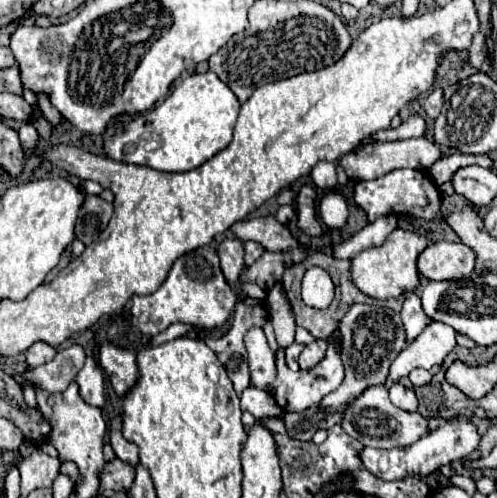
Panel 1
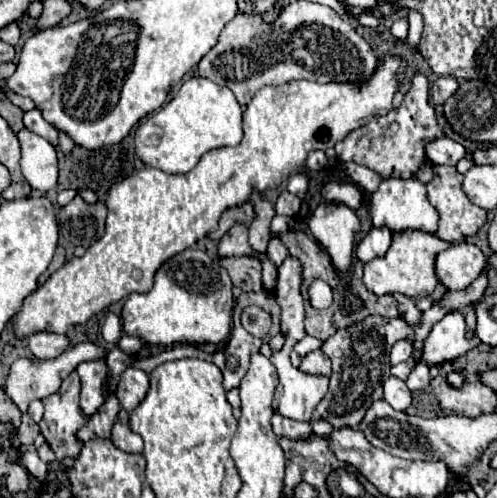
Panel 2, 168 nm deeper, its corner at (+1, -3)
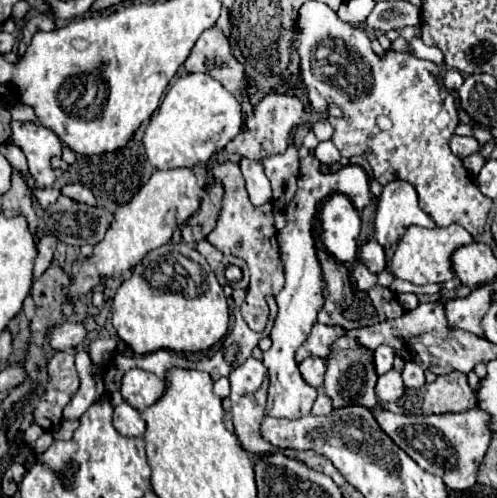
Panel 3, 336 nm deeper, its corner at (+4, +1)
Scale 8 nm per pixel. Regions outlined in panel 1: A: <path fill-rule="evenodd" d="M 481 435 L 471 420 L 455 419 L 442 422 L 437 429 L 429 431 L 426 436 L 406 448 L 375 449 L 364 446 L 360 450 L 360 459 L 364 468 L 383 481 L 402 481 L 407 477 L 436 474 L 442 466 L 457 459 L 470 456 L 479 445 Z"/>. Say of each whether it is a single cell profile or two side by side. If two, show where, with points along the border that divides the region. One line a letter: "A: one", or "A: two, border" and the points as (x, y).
A: one

